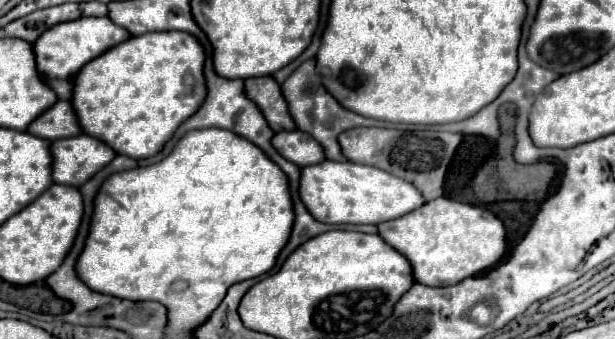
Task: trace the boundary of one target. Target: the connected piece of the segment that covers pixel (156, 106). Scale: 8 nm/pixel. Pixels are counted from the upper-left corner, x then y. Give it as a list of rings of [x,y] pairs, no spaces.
[[[148,32],[110,48],[76,76],[72,106],[84,134],[112,144],[116,154],[150,158],[204,104],[204,46],[188,32]]]

